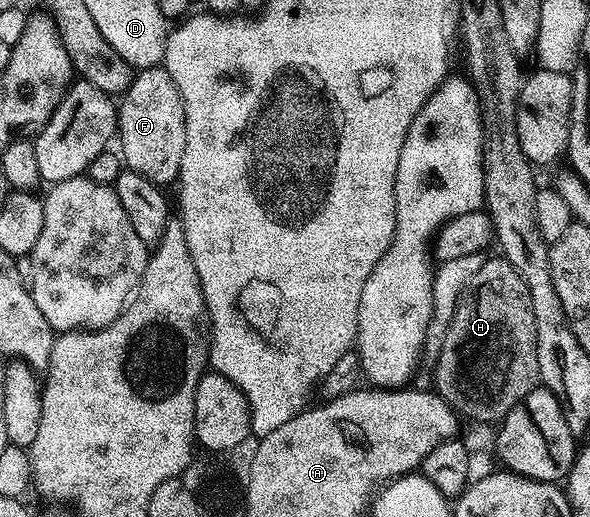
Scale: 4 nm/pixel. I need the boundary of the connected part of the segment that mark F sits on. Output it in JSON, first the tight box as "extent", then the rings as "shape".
{"extent":[118,65,186,187],"shape":[[[160,65],[139,70],[128,92],[118,101],[118,146],[122,161],[131,172],[168,187],[180,175],[182,155],[186,151],[186,115],[184,104],[174,87],[174,79]]]}

